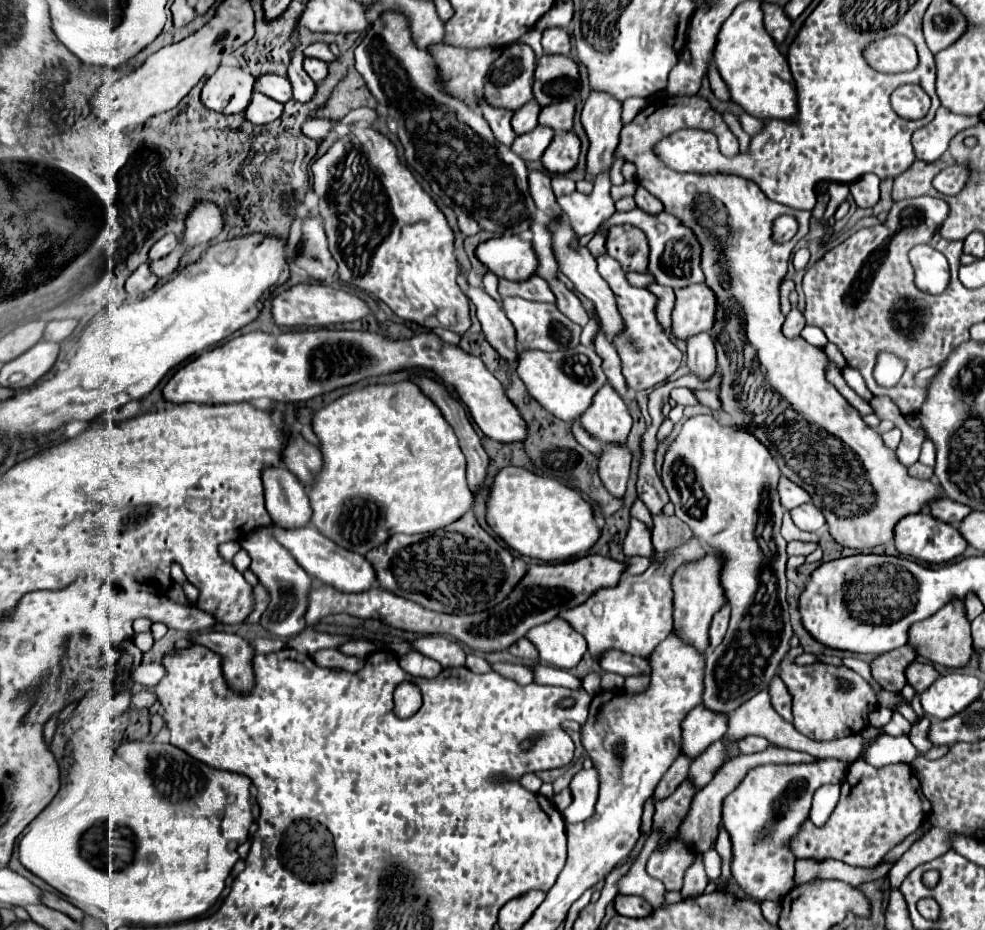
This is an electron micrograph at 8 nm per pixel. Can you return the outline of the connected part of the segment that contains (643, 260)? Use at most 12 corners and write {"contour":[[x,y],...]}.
{"contour":[[635,226],[607,232],[625,272],[647,272],[647,238]]}

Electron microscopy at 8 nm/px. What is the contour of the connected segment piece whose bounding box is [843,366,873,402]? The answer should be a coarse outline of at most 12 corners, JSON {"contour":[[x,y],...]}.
{"contour":[[853,368],[843,370],[843,378],[865,402],[873,394],[867,390],[865,380]]}

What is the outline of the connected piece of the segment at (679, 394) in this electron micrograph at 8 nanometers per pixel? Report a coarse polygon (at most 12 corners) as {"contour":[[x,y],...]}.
{"contour":[[673,388],[671,398],[681,406],[697,404],[689,388]]}

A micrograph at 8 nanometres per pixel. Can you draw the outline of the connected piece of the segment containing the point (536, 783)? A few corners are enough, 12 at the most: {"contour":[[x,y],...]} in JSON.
{"contour":[[525,774],[519,784],[529,792],[539,792],[543,782],[535,774]]}

